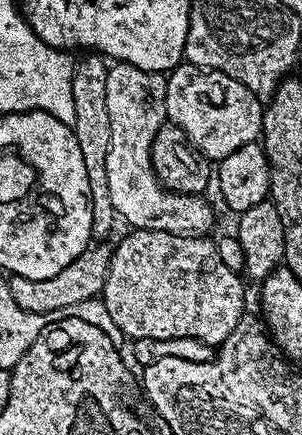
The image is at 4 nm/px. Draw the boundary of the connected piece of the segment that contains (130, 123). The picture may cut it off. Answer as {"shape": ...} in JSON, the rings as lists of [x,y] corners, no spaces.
{"shape":[[[114,62],[106,69],[106,89],[108,90],[108,122],[112,122],[112,146],[108,146],[108,162],[106,169],[108,170],[108,194],[112,198],[112,206],[115,213],[119,217],[122,216],[130,223],[131,229],[143,228],[144,230],[156,230],[157,232],[174,232],[177,236],[191,235],[204,236],[213,233],[214,228],[214,208],[206,201],[205,195],[189,196],[188,194],[180,194],[179,192],[169,192],[162,183],[158,181],[158,175],[154,172],[154,163],[152,162],[152,142],[156,138],[156,134],[160,130],[160,126],[167,123],[166,115],[166,76],[161,72],[149,72],[148,70],[140,70],[131,64]]]}

